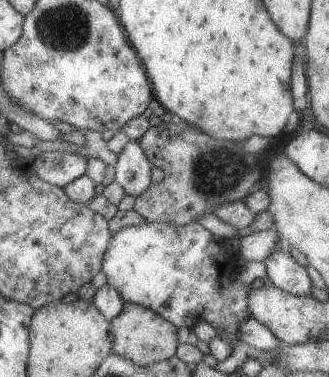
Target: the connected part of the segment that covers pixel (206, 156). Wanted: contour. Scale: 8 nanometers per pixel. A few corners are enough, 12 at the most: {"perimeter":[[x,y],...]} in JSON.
{"perimeter":[[185,123],[139,143],[164,178],[135,200],[178,226],[266,182],[266,154]]}

